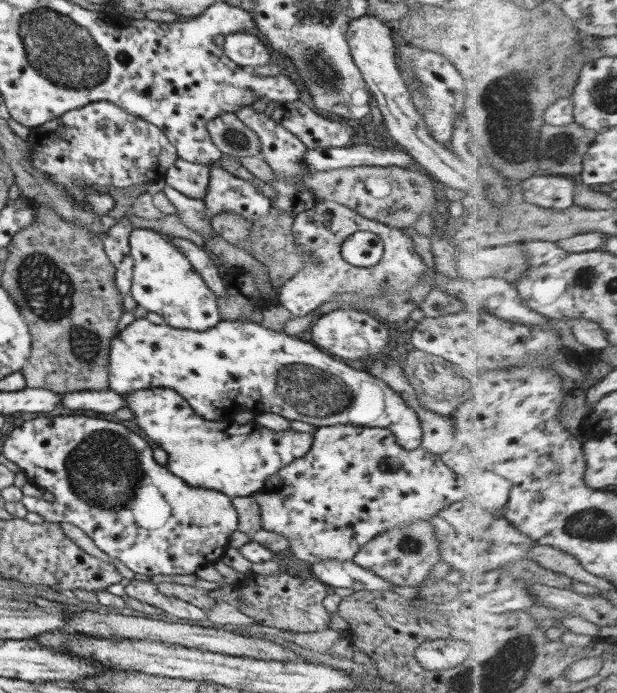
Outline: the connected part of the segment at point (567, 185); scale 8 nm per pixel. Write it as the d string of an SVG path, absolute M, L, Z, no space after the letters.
M540 174L522 181L524 199L549 209L567 209L575 204L577 186L570 176Z

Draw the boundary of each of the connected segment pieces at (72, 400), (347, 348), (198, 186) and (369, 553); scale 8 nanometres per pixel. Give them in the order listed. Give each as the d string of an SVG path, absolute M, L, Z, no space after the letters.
M109 388L102 391L72 391L61 394L61 410L92 410L96 413L114 414L127 406L125 394Z
M337 309L329 314L322 315L312 326L311 343L321 352L331 354L332 357L344 358L344 360L368 360L374 358L378 352L382 354L388 346L390 334L394 334L389 324L379 323L379 320L368 313L357 311L357 309Z
M178 157L177 161L166 169L164 181L184 196L204 201L209 189L209 171L207 165L194 164Z
M429 519L417 520L408 526L389 528L360 548L352 560L393 585L422 587L434 564L441 560L441 554L439 541Z

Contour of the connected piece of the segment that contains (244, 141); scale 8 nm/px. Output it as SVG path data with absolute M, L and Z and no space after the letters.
M228 113L210 120L207 131L223 154L232 156L261 155L260 137L235 114Z

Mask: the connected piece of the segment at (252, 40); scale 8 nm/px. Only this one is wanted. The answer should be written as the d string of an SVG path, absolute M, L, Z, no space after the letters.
M246 31L225 35L222 49L232 62L249 69L269 64L270 56L274 53L262 35Z

